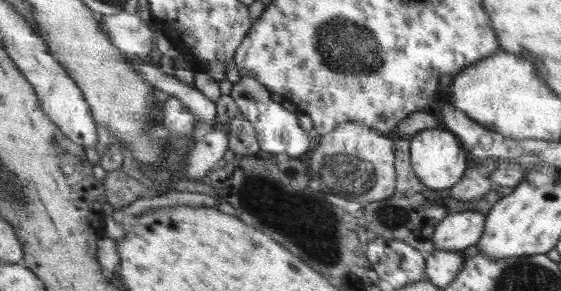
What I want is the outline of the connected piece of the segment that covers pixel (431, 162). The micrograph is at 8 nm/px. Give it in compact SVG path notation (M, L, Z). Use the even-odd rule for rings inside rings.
M440 127L422 130L412 137L409 145L409 158L415 176L422 185L435 191L455 186L463 179L466 171L466 153L460 147L461 140L450 133L450 130L441 130Z

